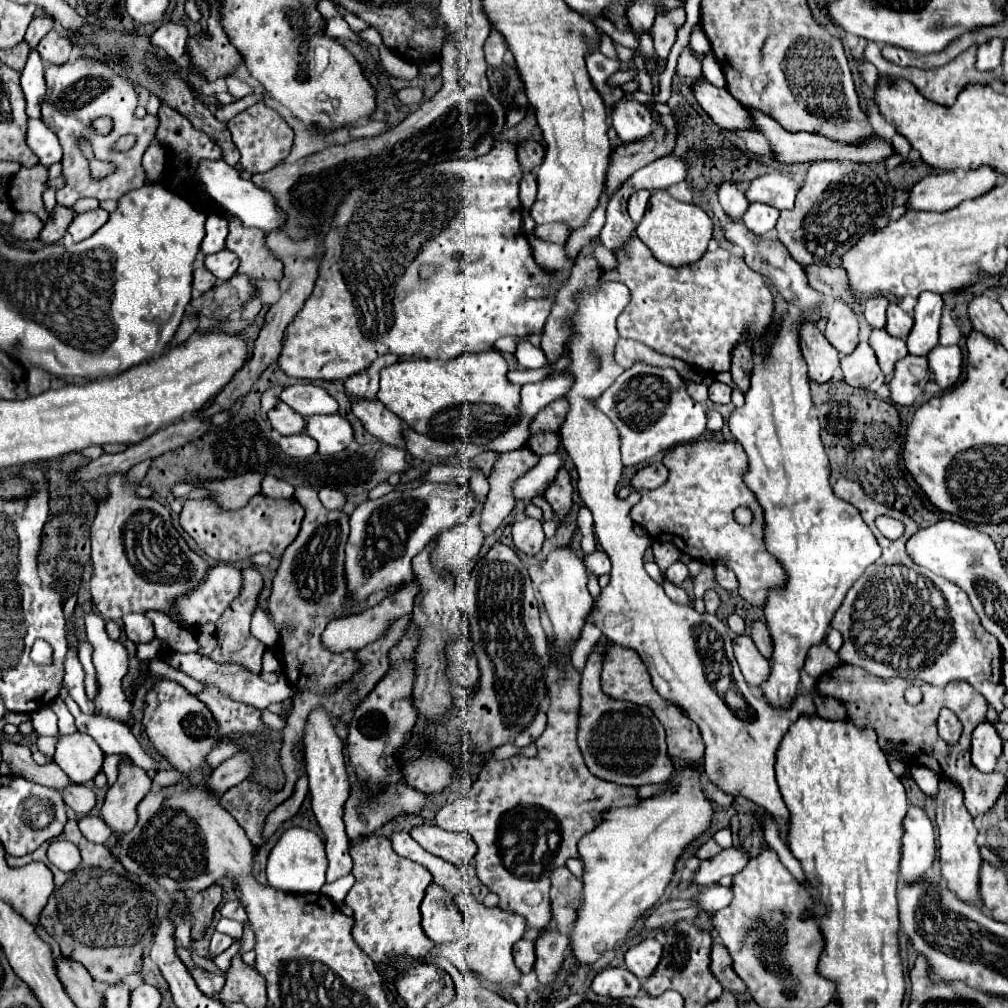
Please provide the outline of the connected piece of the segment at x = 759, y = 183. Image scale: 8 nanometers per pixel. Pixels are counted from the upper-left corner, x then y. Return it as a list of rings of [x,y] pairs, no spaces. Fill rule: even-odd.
[[[774,171],[770,175],[762,175],[750,181],[746,189],[746,199],[750,203],[766,203],[776,209],[792,209],[794,197],[800,185],[794,183],[792,175],[784,175],[780,171]]]

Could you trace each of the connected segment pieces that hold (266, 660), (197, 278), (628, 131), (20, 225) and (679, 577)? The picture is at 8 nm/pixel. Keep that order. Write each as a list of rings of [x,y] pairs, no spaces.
[[[268,649],[262,657],[262,673],[272,673],[276,669],[280,669],[278,653],[276,653],[276,649]]]
[[[198,265],[198,267],[194,269],[194,289],[198,289],[200,293],[210,291],[216,283],[218,283],[218,279],[216,279],[204,265]]]
[[[622,97],[620,101],[616,101],[612,105],[610,119],[612,119],[612,127],[616,129],[618,137],[626,143],[638,141],[638,139],[650,135],[650,131],[652,131],[650,111],[646,109],[646,105],[642,105],[636,99]]]
[[[16,213],[12,225],[10,225],[10,235],[18,241],[30,241],[36,239],[42,229],[42,221],[32,215],[32,213]]]
[[[678,561],[678,563],[672,563],[672,565],[666,569],[664,577],[666,577],[666,581],[670,581],[670,583],[674,583],[674,585],[680,585],[680,583],[688,577],[688,569],[686,569],[684,563]]]

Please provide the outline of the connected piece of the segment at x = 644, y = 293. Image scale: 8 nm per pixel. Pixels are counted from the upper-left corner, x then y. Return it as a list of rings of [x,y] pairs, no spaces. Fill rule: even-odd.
[[[632,239],[628,251],[618,257],[618,269],[602,273],[602,279],[616,279],[632,291],[632,299],[626,305],[626,311],[618,317],[618,333],[624,339],[640,341],[652,347],[658,353],[678,357],[688,365],[696,365],[704,371],[728,371],[730,369],[730,351],[742,339],[758,339],[772,321],[772,293],[762,275],[752,271],[744,257],[736,257],[726,249],[706,251],[700,261],[686,267],[670,267],[660,263],[652,251],[640,241]]]

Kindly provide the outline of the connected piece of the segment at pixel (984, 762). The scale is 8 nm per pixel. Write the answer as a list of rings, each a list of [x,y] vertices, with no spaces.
[[[990,721],[980,723],[972,733],[972,763],[982,773],[992,773],[1002,755],[1002,739]]]

